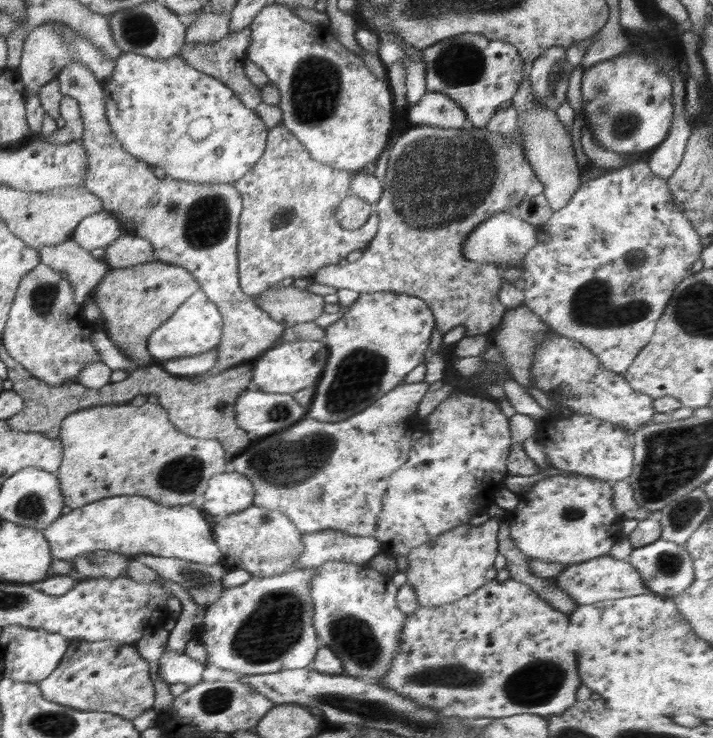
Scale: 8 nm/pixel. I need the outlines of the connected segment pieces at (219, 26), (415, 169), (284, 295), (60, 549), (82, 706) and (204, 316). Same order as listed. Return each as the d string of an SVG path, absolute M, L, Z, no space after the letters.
M206 3L200 11L199 17L187 27L185 46L193 44L208 44L218 42L229 34L229 16L231 12L216 14L211 9L211 4Z
M517 123L517 127L511 136L500 136L498 132L491 134L486 127L474 128L468 130L461 128L440 128L439 126L414 126L407 132L399 135L394 145L390 148L388 154L387 171L383 183L384 196L380 198L380 202L374 205L374 214L377 215L379 223L378 230L370 244L363 249L362 256L354 262L341 262L339 264L330 264L321 268L314 278L318 284L326 284L326 286L334 286L334 288L348 288L354 290L358 294L366 294L368 292L396 292L398 294L410 294L418 298L422 298L427 303L428 308L432 311L435 318L435 328L437 328L444 336L448 331L463 326L466 329L465 336L472 337L484 333L493 333L501 318L508 310L500 301L498 301L498 291L503 283L502 272L493 264L476 264L463 256L461 252L464 239L471 233L471 230L478 226L482 221L486 221L488 217L494 216L499 212L514 210L515 206L520 204L524 198L532 198L543 194L545 186L542 181L536 176L534 169L528 160L523 155L523 124Z
M277 284L269 286L255 301L277 323L291 327L302 322L312 322L323 313L323 296L295 286L275 290L276 287Z
M122 495L103 498L60 515L43 531L53 558L74 561L76 557L95 550L112 552L135 558L139 554L174 557L185 561L212 565L219 562L221 552L210 524L201 508L192 505L166 506L151 498Z
M71 639L60 664L47 678L38 683L38 687L43 697L50 702L72 706L76 710L104 711L126 719L134 719L144 714L146 710L152 709L154 704L154 684L152 684L148 661L138 654L136 647L116 641L88 642Z
M202 289L189 296L166 322L152 331L147 340L147 351L154 363L169 358L182 358L206 352L220 344L223 337L223 318L219 308L208 300Z

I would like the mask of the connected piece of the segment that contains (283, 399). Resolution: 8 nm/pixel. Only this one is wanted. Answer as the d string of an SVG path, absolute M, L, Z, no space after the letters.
M247 388L234 404L236 425L254 442L280 433L302 420L308 411L291 394Z

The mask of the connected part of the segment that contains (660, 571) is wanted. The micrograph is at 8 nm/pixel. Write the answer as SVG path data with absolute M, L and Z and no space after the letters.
M662 538L647 546L633 549L626 560L639 570L646 588L649 588L652 593L659 593L666 597L672 598L684 592L695 579L693 560L685 546Z

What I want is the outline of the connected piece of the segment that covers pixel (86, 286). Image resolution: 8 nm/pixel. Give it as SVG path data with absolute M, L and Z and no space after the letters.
M72 239L54 246L40 247L37 251L40 263L68 274L67 279L73 288L73 301L78 306L88 300L97 282L112 269L102 258L96 259Z

